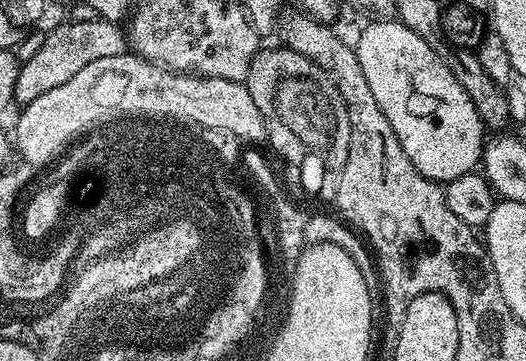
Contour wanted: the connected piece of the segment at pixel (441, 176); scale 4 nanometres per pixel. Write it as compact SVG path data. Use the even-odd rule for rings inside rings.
M398 18L372 20L362 26L363 33L353 44L357 62L361 62L361 71L373 89L373 98L377 98L377 106L385 110L385 118L389 118L389 126L393 126L393 134L397 134L397 142L401 142L401 150L405 150L409 162L413 162L425 178L436 182L450 182L466 172L476 171L483 159L485 125L461 82L457 82L445 62L430 49L428 42Z

